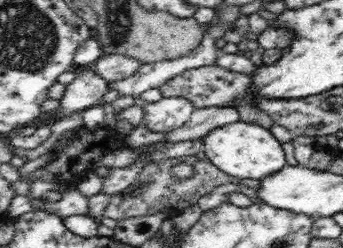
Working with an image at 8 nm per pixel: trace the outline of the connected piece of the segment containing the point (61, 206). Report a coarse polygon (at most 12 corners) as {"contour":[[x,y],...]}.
{"contour":[[77,187],[60,200],[30,200],[35,211],[61,219],[87,215],[86,196]]}

